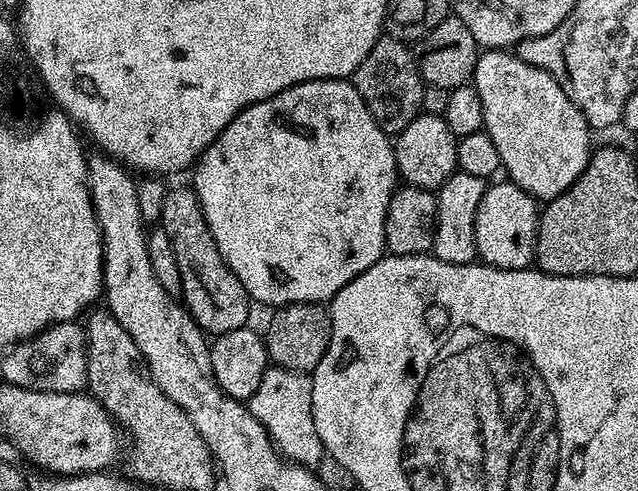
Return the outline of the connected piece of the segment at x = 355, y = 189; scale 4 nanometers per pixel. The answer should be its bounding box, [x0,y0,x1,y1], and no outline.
[193,79,397,309]

